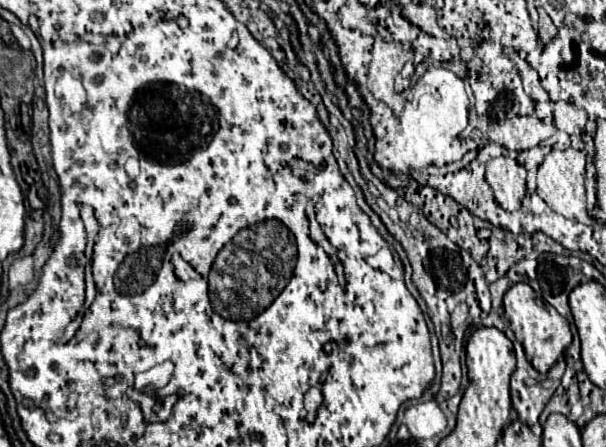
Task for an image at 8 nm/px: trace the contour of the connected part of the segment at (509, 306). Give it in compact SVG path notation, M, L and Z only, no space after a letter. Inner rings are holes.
M523 282L507 290L503 298L503 308L505 308L505 318L511 322L511 330L515 332L517 340L523 344L531 366L535 370L541 370L541 374L547 374L573 340L567 320L553 306L549 306L541 296L537 296L529 284Z

